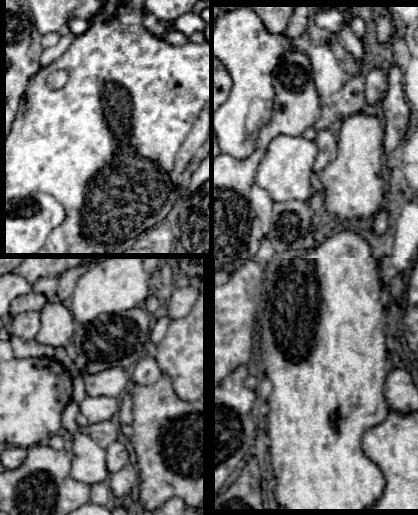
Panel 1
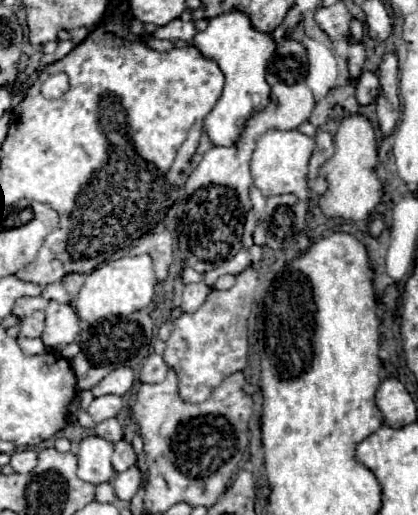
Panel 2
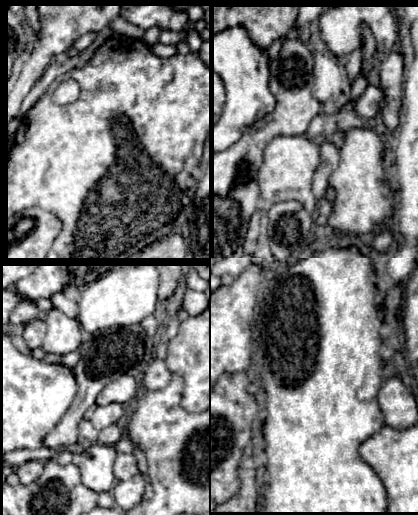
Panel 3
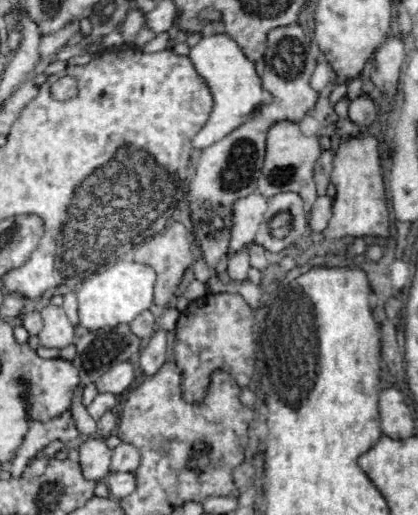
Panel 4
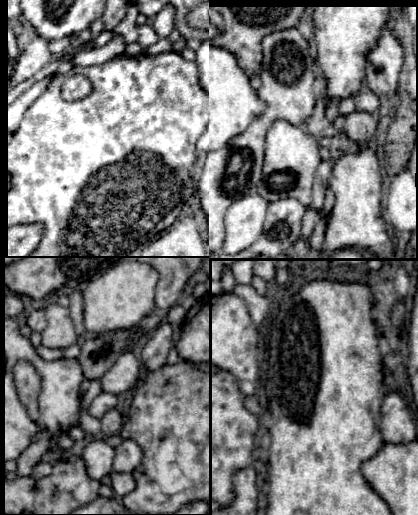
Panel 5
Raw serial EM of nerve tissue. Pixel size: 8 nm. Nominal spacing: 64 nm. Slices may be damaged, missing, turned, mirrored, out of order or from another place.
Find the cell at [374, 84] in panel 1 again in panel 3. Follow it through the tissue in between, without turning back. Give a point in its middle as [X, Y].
[369, 105]

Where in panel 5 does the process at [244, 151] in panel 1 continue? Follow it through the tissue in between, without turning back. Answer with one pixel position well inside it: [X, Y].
[231, 103]

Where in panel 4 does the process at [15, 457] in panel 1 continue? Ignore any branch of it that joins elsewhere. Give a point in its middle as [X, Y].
[38, 467]

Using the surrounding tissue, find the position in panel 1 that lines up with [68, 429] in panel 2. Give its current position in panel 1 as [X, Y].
[61, 430]

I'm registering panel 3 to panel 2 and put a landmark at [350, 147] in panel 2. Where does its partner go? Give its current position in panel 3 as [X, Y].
[355, 154]

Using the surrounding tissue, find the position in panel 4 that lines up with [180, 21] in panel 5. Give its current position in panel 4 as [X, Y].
[173, 23]

